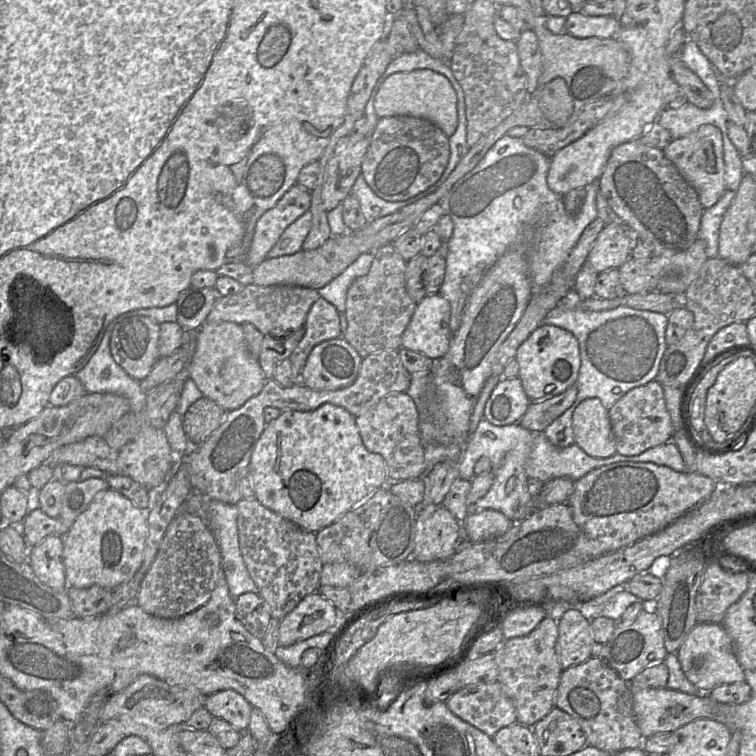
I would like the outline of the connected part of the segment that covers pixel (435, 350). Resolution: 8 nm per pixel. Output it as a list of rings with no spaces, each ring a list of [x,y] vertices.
[[[440,293],[426,295],[417,303],[402,334],[401,347],[440,359],[448,351],[453,335],[450,314],[450,304]]]

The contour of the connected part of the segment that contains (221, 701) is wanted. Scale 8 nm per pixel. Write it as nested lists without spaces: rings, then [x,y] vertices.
[[[233,689],[220,690],[206,697],[204,707],[215,718],[227,721],[239,732],[245,732],[250,722],[252,705]]]

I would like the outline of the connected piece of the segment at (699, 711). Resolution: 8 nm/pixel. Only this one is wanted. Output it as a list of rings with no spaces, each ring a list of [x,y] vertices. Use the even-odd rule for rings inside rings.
[[[631,688],[632,706],[636,725],[643,738],[649,738],[657,733],[672,733],[679,727],[699,718],[716,716],[717,705],[724,705],[713,700],[708,694],[690,695],[669,688]]]

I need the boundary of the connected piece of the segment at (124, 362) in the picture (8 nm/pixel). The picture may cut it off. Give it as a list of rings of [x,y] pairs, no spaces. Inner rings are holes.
[[[135,310],[122,314],[113,322],[115,325],[110,338],[111,355],[128,375],[141,382],[160,358],[158,351],[160,324],[147,316],[137,315]]]

